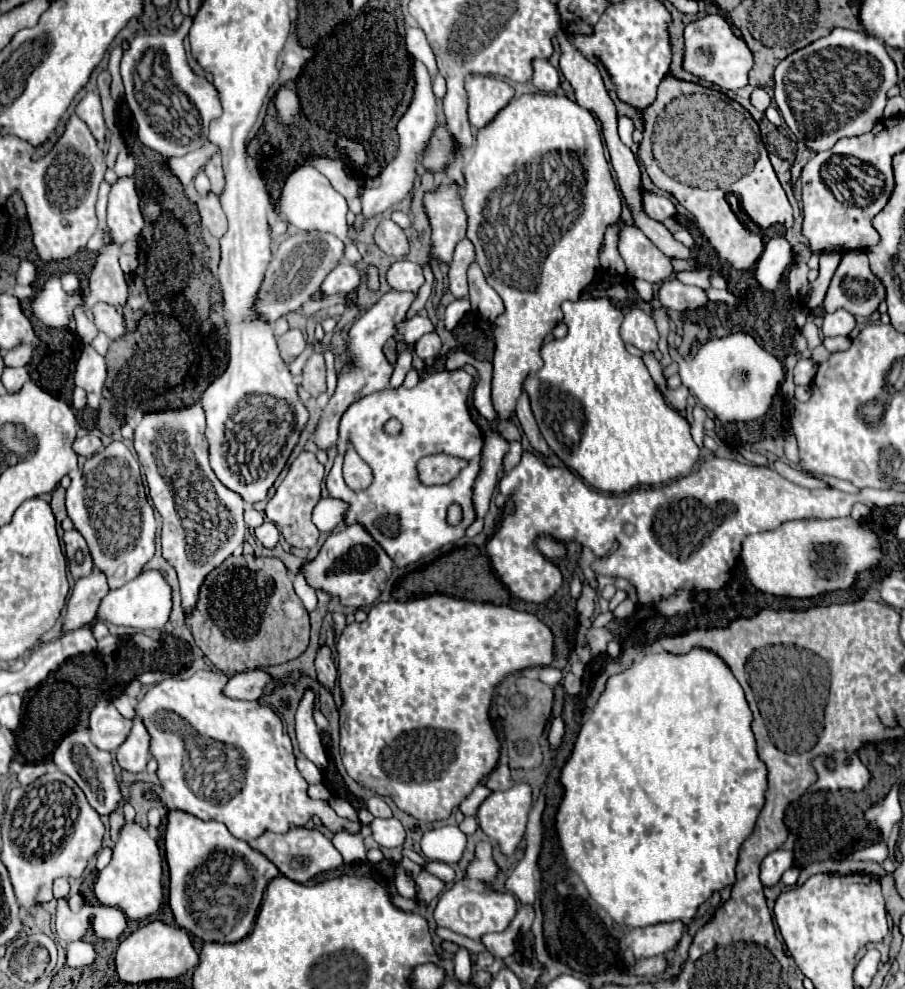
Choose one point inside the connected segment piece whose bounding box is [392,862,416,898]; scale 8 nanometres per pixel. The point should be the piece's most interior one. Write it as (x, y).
(405, 886)

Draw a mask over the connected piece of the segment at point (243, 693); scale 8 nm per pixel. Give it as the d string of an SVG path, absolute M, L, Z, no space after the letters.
M264 670L240 672L228 680L222 694L234 700L258 700L260 694L264 692L266 682L268 682L268 674Z

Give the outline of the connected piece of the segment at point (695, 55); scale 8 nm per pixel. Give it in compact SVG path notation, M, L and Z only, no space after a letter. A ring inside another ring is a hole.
M706 14L684 30L684 70L716 84L722 90L740 90L748 84L748 70L754 64L752 50L732 34L730 24L720 14Z

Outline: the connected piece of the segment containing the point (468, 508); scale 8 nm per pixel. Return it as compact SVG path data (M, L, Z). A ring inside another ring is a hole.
M442 370L420 380L418 386L410 390L400 386L396 390L370 394L354 402L340 420L338 452L334 466L326 476L326 488L330 496L350 504L346 524L364 524L396 566L416 562L440 546L462 538L464 530L476 518L472 506L472 484L480 470L482 434L468 412L470 390L472 376L466 370ZM390 418L396 418L402 424L402 432L398 436L384 432L384 424ZM347 444L354 446L358 456L374 472L370 488L362 492L352 492L342 478L342 462ZM428 454L450 454L464 458L468 464L450 484L422 486L416 482L416 462ZM452 504L462 508L462 520L456 526L450 526L446 520L448 508Z

